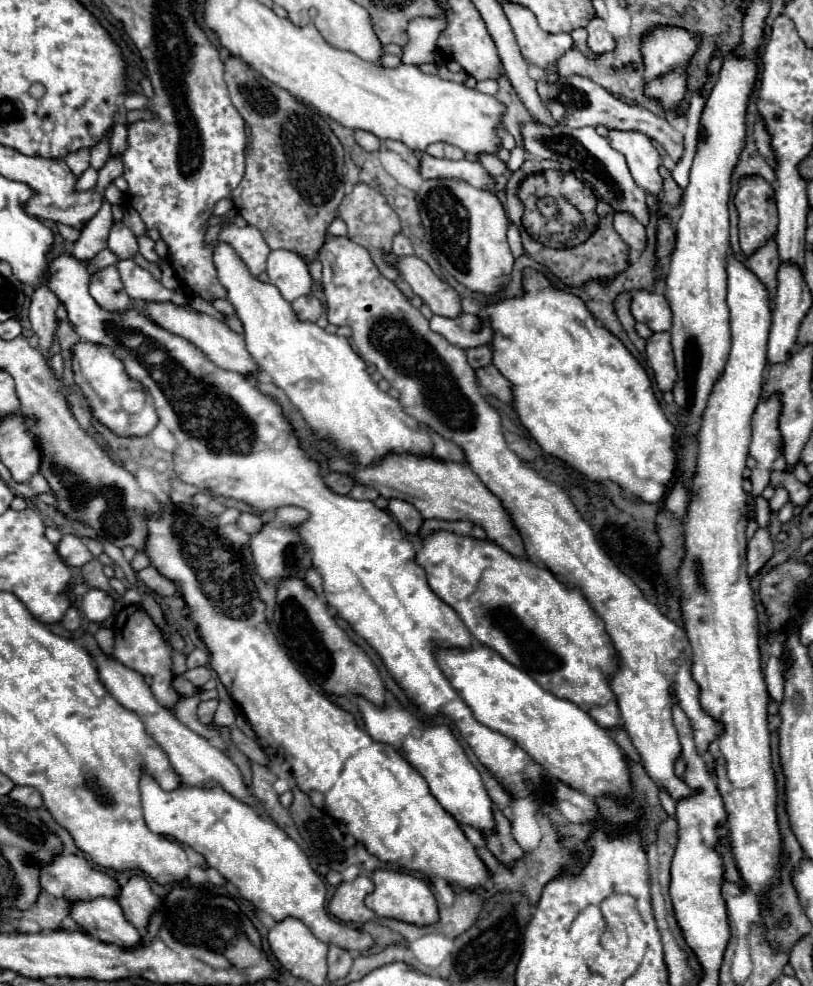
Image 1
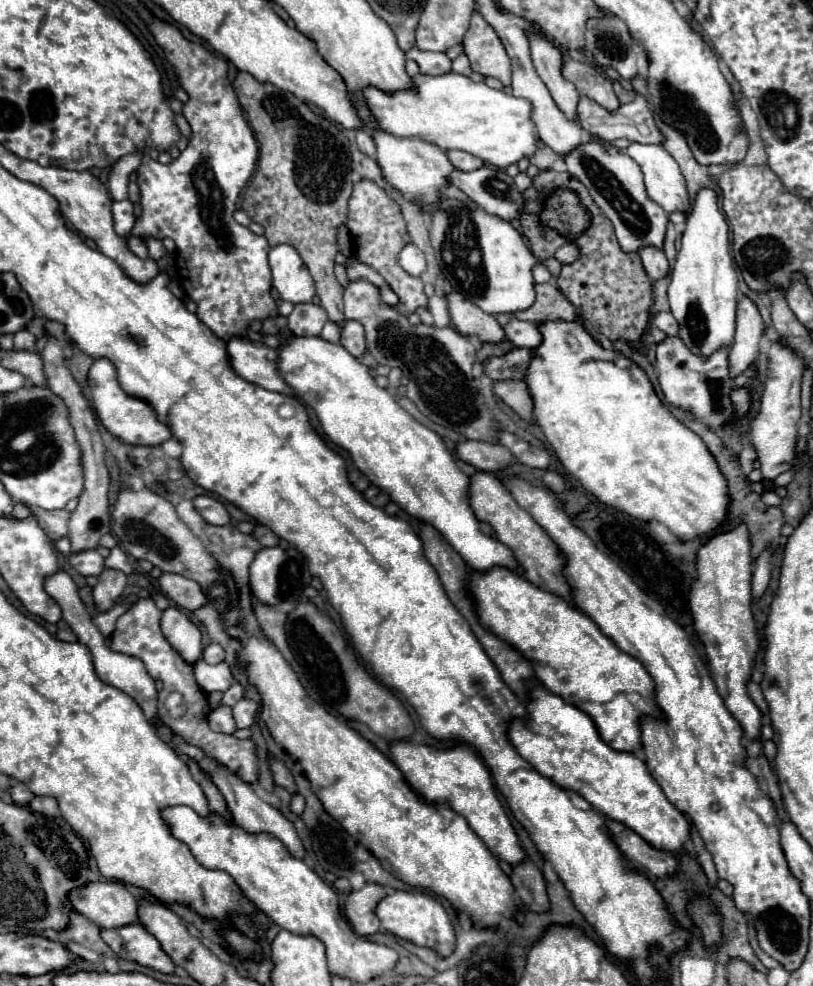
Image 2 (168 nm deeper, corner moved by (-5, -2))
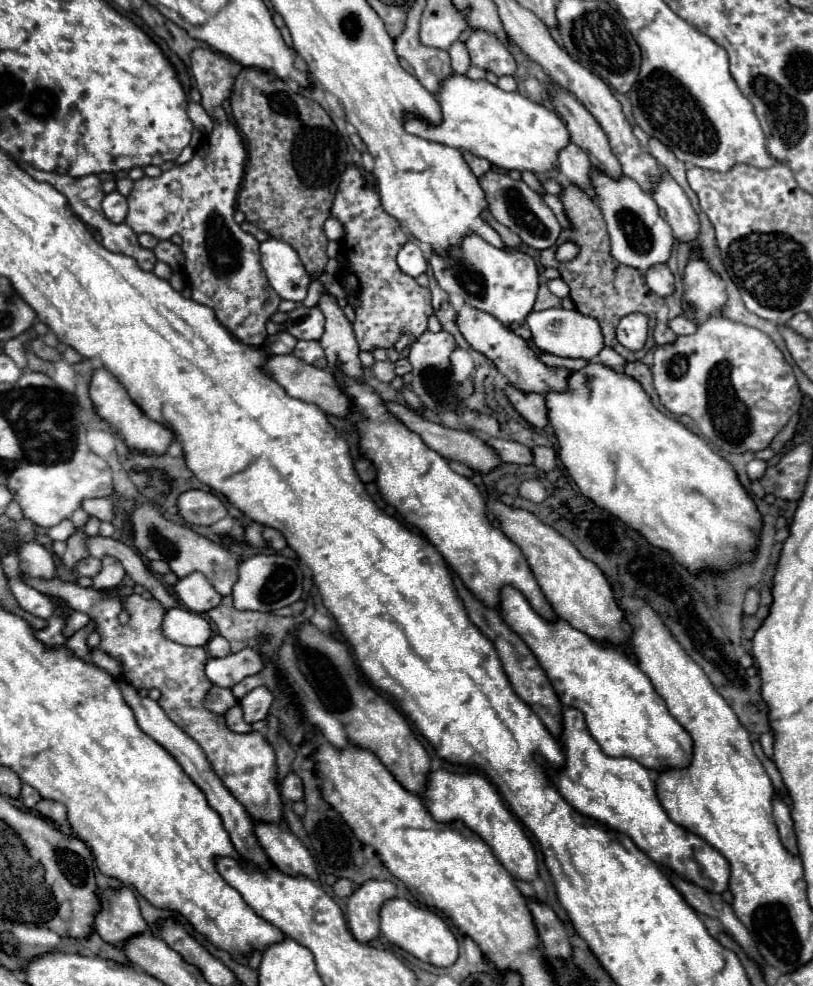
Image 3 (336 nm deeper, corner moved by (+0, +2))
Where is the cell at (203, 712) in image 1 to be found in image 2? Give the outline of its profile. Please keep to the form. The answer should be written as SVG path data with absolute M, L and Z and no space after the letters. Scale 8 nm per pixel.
M220 706L220 708L212 710L208 714L208 724L214 732L222 732L222 734L234 734L238 730L234 724L234 716L232 716L230 706Z

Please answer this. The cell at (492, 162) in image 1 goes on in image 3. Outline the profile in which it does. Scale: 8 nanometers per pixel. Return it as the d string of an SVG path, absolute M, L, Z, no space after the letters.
M543 194L541 198L543 198L543 202L545 202L553 212L555 212L555 216L557 216L559 224L561 224L563 228L569 228L569 222L567 222L567 218L565 218L565 212L563 212L563 206L561 206L559 198L557 198L557 196L553 196L553 194Z

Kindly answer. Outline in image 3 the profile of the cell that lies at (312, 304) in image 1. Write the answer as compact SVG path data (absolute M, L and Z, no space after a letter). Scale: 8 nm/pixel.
M299 304L295 310L289 312L285 330L299 340L319 340L323 334L323 324L325 324L325 318L317 306L307 308Z

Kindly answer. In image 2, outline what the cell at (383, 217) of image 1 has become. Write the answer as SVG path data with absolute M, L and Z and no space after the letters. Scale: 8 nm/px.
M360 180L354 184L354 192L348 200L348 228L354 240L354 252L356 258L368 266L372 266L380 276L388 282L392 292L398 296L398 304L394 306L402 316L414 314L418 308L428 306L428 296L424 294L424 282L420 278L414 278L402 270L398 264L400 250L410 244L410 236L406 232L406 222L402 218L400 204L392 200L376 182L372 180Z

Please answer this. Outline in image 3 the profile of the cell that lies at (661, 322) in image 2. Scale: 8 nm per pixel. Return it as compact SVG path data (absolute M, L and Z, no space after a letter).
M677 316L673 320L667 322L667 326L675 332L675 334L693 334L697 330L697 326L691 320L685 320L683 316Z

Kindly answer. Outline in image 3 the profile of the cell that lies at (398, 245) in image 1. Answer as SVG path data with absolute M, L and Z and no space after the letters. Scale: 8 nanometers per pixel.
M407 242L399 250L397 264L399 264L399 268L405 274L409 274L413 278L417 278L419 274L423 274L427 270L427 260L425 260L425 256L423 256L423 252L421 252L421 248L419 248L417 242Z

